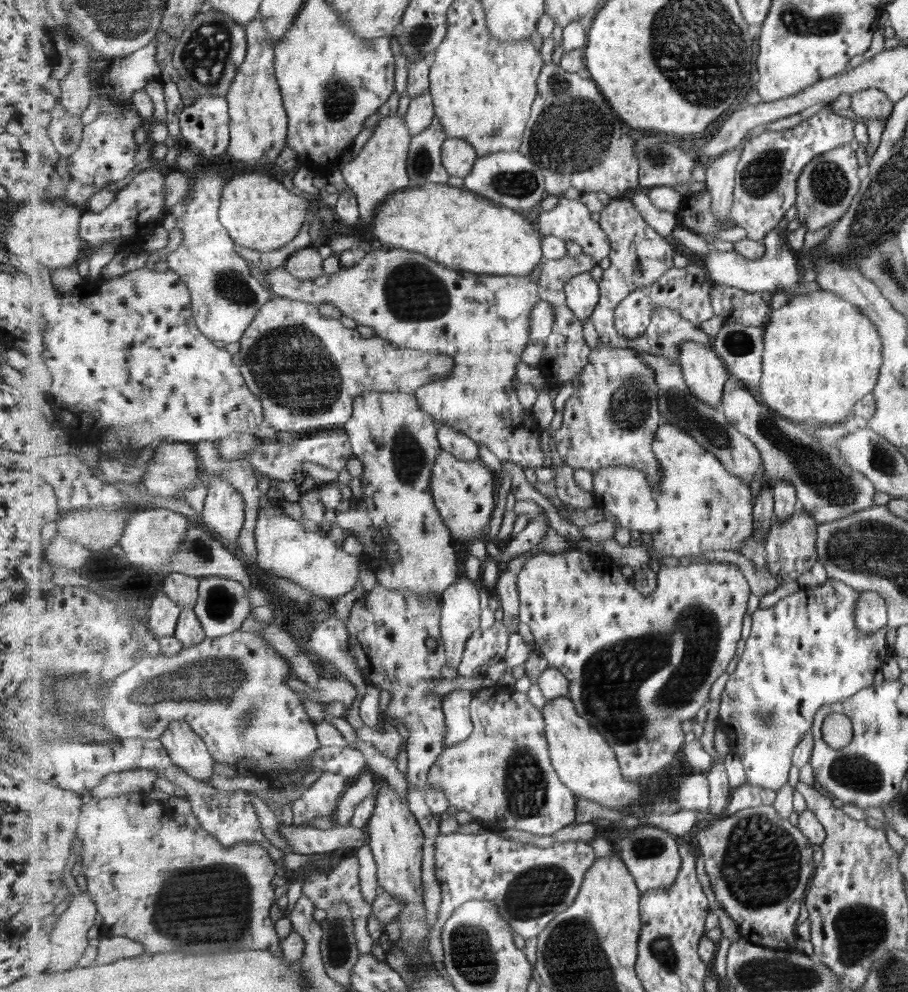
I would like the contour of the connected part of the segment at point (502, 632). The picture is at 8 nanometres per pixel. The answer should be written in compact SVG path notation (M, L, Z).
M501 605L495 610L495 625L487 630L477 629L467 641L461 664L457 668L459 675L479 678L484 676L489 666L495 666L503 660L511 632L502 620Z

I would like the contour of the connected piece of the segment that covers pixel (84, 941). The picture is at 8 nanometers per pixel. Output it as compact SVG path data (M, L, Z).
M75 889L69 907L65 909L50 928L50 942L53 946L53 969L66 971L74 969L89 947L87 932L95 924L98 908L90 891Z

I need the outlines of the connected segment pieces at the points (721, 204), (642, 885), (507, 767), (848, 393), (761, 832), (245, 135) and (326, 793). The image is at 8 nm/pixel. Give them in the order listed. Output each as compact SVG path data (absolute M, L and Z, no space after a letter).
M742 146L714 158L708 164L706 184L712 199L712 222L716 229L729 230L737 226L731 219L736 176L743 157Z
M640 825L633 831L628 831L625 836L623 834L620 839L619 856L623 858L624 864L632 871L642 893L675 884L683 862L680 845L677 844L675 835L659 827Z
M504 685L479 688L475 691L472 700L472 720L475 730L471 733L471 736L467 738L467 740L445 748L445 752L441 753L441 756L435 761L435 764L433 764L429 772L428 787L443 790L447 794L451 806L456 807L458 810L469 812L475 821L483 822L487 830L499 832L502 829L516 829L530 832L531 834L551 836L554 832L560 832L561 828L565 828L565 826L569 826L569 824L575 824L576 795L560 780L560 775L556 771L556 767L552 763L550 756L550 744L548 743L546 735L546 720L544 719L544 714L542 710L533 706L527 694L518 692Z
M824 289L817 290L816 293L794 295L784 306L771 312L771 318L765 325L765 330L764 375L760 381L760 397L765 405L776 411L780 416L791 418L791 420L798 423L815 420L815 422L823 422L823 424L837 424L837 422L845 420L847 416L853 416L853 408L857 402L873 392L883 362L881 338L879 338L876 327L873 327L873 321L867 315L863 315L860 308L849 302L848 298L843 298L833 291Z
M775 806L757 807L731 811L722 822L698 824L696 837L704 856L706 874L716 900L738 926L741 938L757 946L774 950L793 951L800 938L795 924L799 920L801 904L805 902L810 882L816 872L813 860L813 844L800 830L777 813Z
M259 14L246 27L248 48L245 62L239 66L227 100L230 107L231 142L226 154L247 166L276 162L288 146L289 116L276 74L276 45Z
M322 772L312 786L292 804L293 824L304 827L313 819L334 818L338 802L347 791L347 778L333 772Z

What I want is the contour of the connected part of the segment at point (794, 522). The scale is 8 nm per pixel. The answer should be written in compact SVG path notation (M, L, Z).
M801 510L798 514L793 514L785 524L781 524L775 518L762 552L767 559L769 570L777 577L779 583L797 582L803 573L816 565L819 560L817 535L819 535L819 522L809 512Z

